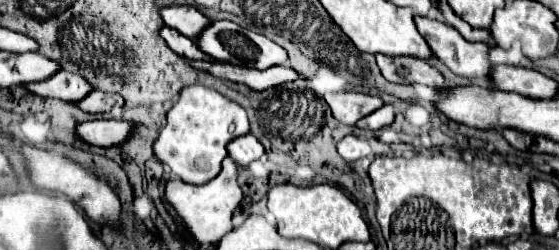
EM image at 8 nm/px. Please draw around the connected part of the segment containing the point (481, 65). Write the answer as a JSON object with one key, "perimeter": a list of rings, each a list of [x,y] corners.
{"perimeter":[[[414,17],[414,23],[426,43],[436,51],[436,57],[456,75],[462,77],[480,77],[488,79],[490,75],[490,61],[488,51],[490,47],[484,43],[470,43],[466,41],[454,27],[448,27],[436,19],[428,17]]]}

